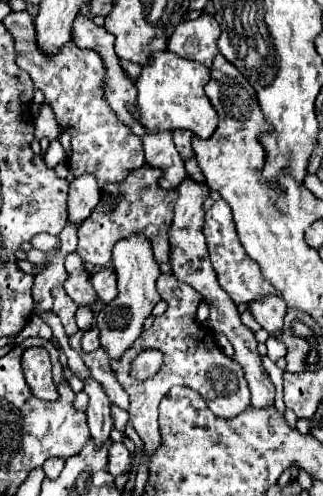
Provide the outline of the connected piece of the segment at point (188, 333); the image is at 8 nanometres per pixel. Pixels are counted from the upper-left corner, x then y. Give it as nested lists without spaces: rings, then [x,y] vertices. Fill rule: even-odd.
[[[160,275],[158,293],[162,301],[168,303],[168,311],[154,319],[154,325],[148,331],[144,331],[142,337],[138,337],[136,345],[132,345],[128,353],[124,353],[118,365],[112,363],[112,371],[116,379],[130,395],[130,411],[128,411],[130,423],[140,435],[140,439],[144,441],[146,455],[148,455],[146,465],[150,465],[150,457],[156,453],[156,449],[162,447],[162,435],[160,435],[160,425],[158,425],[158,403],[162,401],[162,397],[168,393],[172,385],[186,385],[198,391],[206,399],[210,411],[222,419],[234,419],[236,415],[240,415],[242,411],[250,407],[250,391],[248,391],[248,383],[246,383],[240,363],[224,355],[224,351],[214,343],[214,337],[208,331],[204,331],[206,327],[194,323],[196,309],[202,301],[202,297],[198,297],[198,291],[178,281],[174,275]],[[146,349],[162,351],[164,365],[154,377],[146,381],[136,381],[134,377],[128,375],[128,369],[132,367],[132,361],[136,359],[136,355],[140,355]]]

